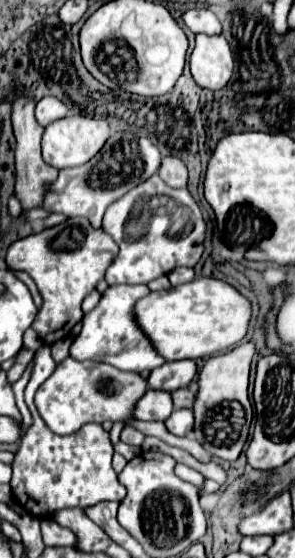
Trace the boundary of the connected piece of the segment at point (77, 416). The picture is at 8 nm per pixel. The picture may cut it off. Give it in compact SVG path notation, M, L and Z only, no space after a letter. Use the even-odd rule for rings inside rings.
M67 357L39 387L35 403L51 431L59 435L69 435L87 423L125 421L133 411L135 403L145 395L145 391L147 381L139 373L119 371L117 367L107 363L75 361L73 357Z

